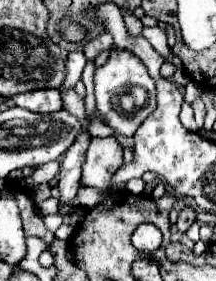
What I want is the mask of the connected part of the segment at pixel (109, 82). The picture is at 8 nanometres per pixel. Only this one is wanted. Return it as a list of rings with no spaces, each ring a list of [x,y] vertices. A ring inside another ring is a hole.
[[[114,49],[108,57],[108,61],[102,65],[102,67],[96,67],[96,75],[94,75],[94,87],[96,87],[96,105],[98,105],[98,113],[102,117],[102,123],[112,127],[118,135],[124,135],[124,137],[132,137],[136,133],[136,129],[140,127],[140,123],[156,109],[156,83],[154,79],[148,75],[146,71],[146,65],[134,55],[134,53],[128,53],[126,49]],[[130,83],[140,83],[140,87],[144,87],[148,91],[148,105],[144,109],[140,109],[138,113],[134,113],[134,117],[126,117],[118,111],[118,97],[122,93],[126,93],[130,87]]]

